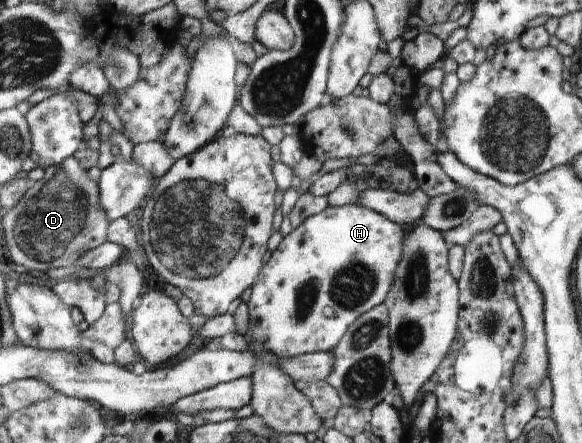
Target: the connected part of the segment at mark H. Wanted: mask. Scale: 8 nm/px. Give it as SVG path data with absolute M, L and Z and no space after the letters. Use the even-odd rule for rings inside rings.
M349 204L349 206L340 206L335 208L328 206L323 212L318 212L310 216L301 226L294 228L290 234L284 236L284 240L277 246L277 250L272 252L269 262L261 269L260 277L250 290L249 296L246 298L246 304L249 309L249 328L248 340L263 344L269 352L273 352L279 359L287 359L296 355L313 353L313 352L330 352L340 344L341 338L345 336L352 327L353 322L357 321L364 312L375 308L384 302L388 296L389 289L392 288L392 282L396 278L396 270L399 268L401 257L403 256L405 232L397 223L391 222L387 216L379 214L375 210L365 208L361 205Z

